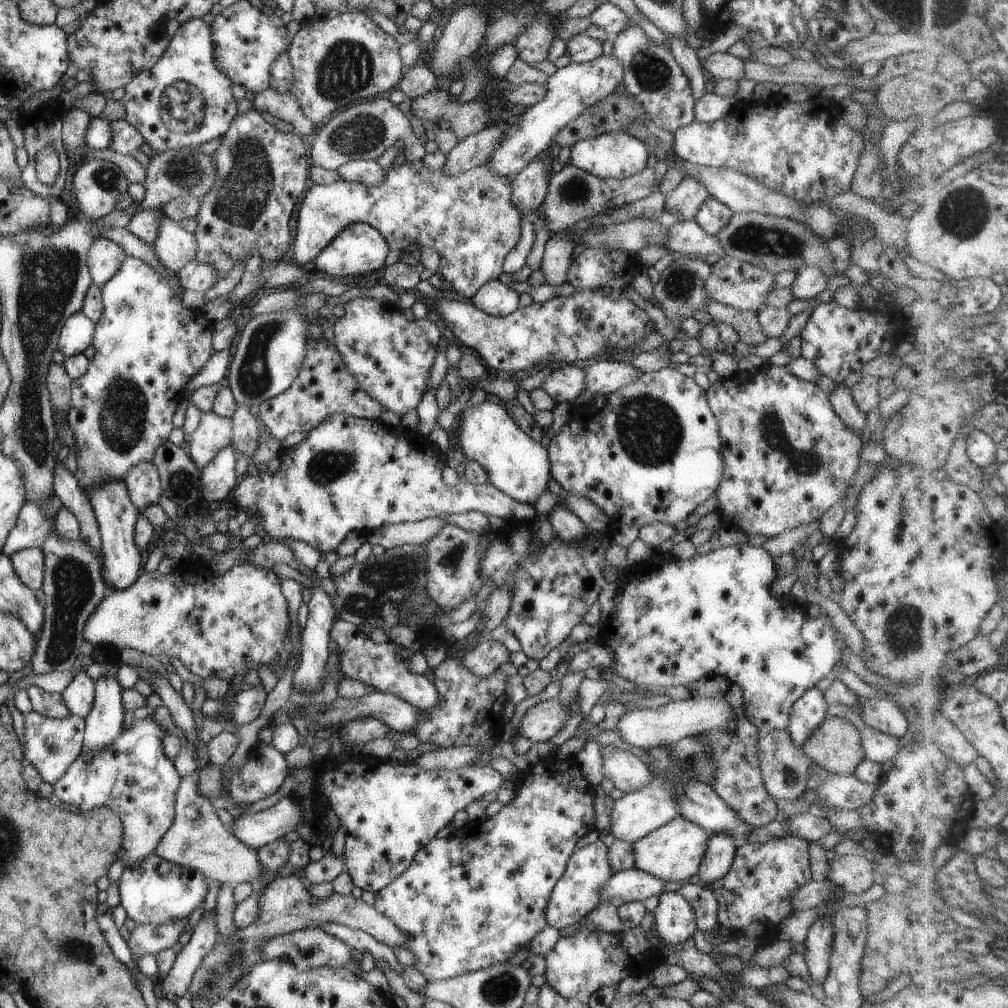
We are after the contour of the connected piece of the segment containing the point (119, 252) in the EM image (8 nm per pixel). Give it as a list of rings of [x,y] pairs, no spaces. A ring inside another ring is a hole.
[[[95,239],[86,251],[86,268],[93,283],[103,287],[117,274],[118,268],[126,258],[124,250],[111,239]]]

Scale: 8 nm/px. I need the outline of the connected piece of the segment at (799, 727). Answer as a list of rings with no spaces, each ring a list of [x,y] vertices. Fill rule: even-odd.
[[[812,687],[794,702],[788,721],[788,732],[792,742],[802,748],[804,742],[812,736],[812,732],[822,724],[828,715],[824,692],[818,687]]]

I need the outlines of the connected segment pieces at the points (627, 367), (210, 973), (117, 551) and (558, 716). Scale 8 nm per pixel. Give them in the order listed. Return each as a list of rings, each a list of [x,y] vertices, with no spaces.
[[[626,359],[613,362],[600,360],[584,369],[585,390],[593,395],[611,394],[632,383],[640,375],[641,371],[632,367]]]
[[[293,874],[280,875],[270,881],[259,898],[259,916],[248,927],[237,929],[231,936],[220,937],[214,947],[202,958],[200,965],[193,973],[187,989],[187,997],[211,1002],[228,993],[247,974],[249,969],[262,961],[263,945],[272,938],[286,935],[301,929],[318,929],[327,923],[337,923],[352,929],[359,929],[372,936],[377,942],[388,947],[405,946],[405,935],[398,930],[390,918],[381,914],[365,898],[342,896],[331,891],[324,899],[313,900],[310,890],[302,878]]]
[[[108,479],[85,490],[94,510],[102,540],[102,578],[107,588],[123,590],[129,588],[142,574],[145,561],[140,549],[135,546],[134,532],[139,510],[131,502],[124,479]]]
[[[557,699],[540,702],[524,714],[519,733],[532,743],[547,742],[563,728],[570,712],[570,705],[562,707]]]

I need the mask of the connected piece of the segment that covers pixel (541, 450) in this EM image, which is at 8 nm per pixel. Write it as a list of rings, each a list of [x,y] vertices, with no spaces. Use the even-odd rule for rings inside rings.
[[[485,400],[476,409],[459,415],[461,432],[460,439],[461,450],[468,461],[475,461],[484,468],[487,473],[489,483],[496,489],[499,489],[504,495],[516,500],[518,503],[525,503],[534,506],[539,496],[547,491],[550,484],[552,470],[548,450],[541,442],[532,439],[524,430],[521,430],[512,416],[502,404],[495,404],[490,400]]]

